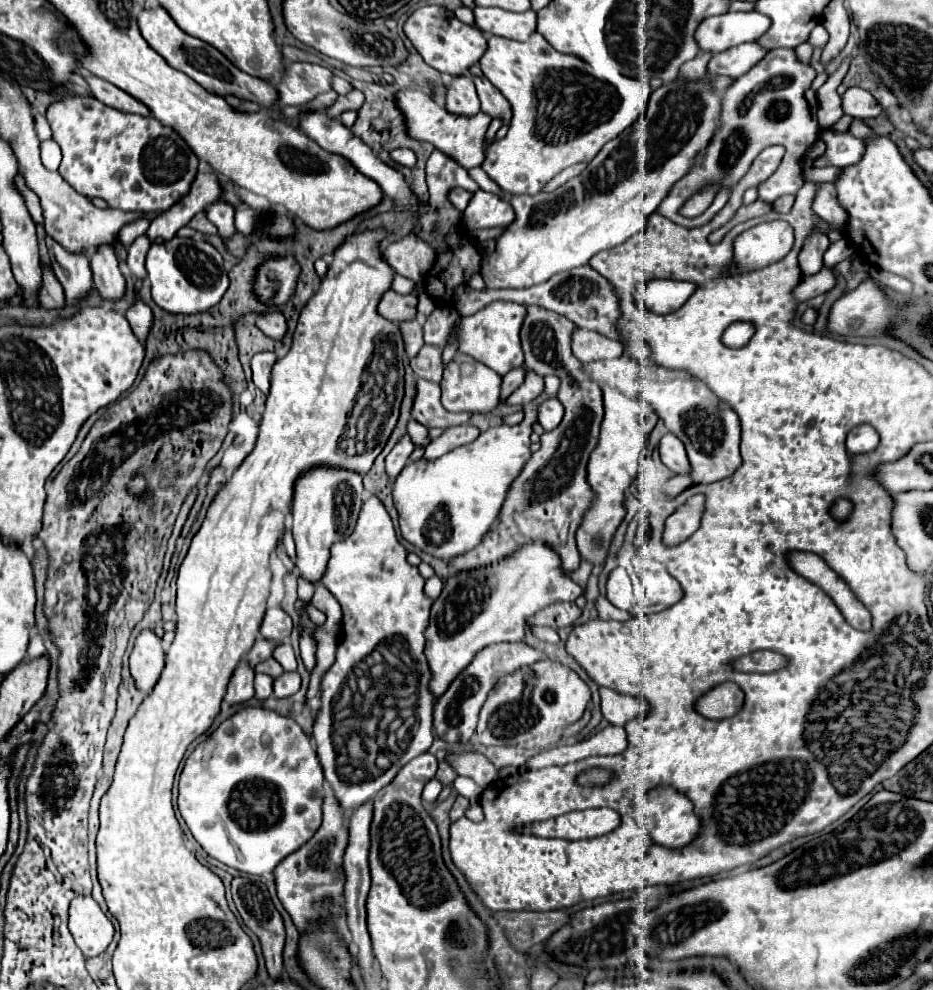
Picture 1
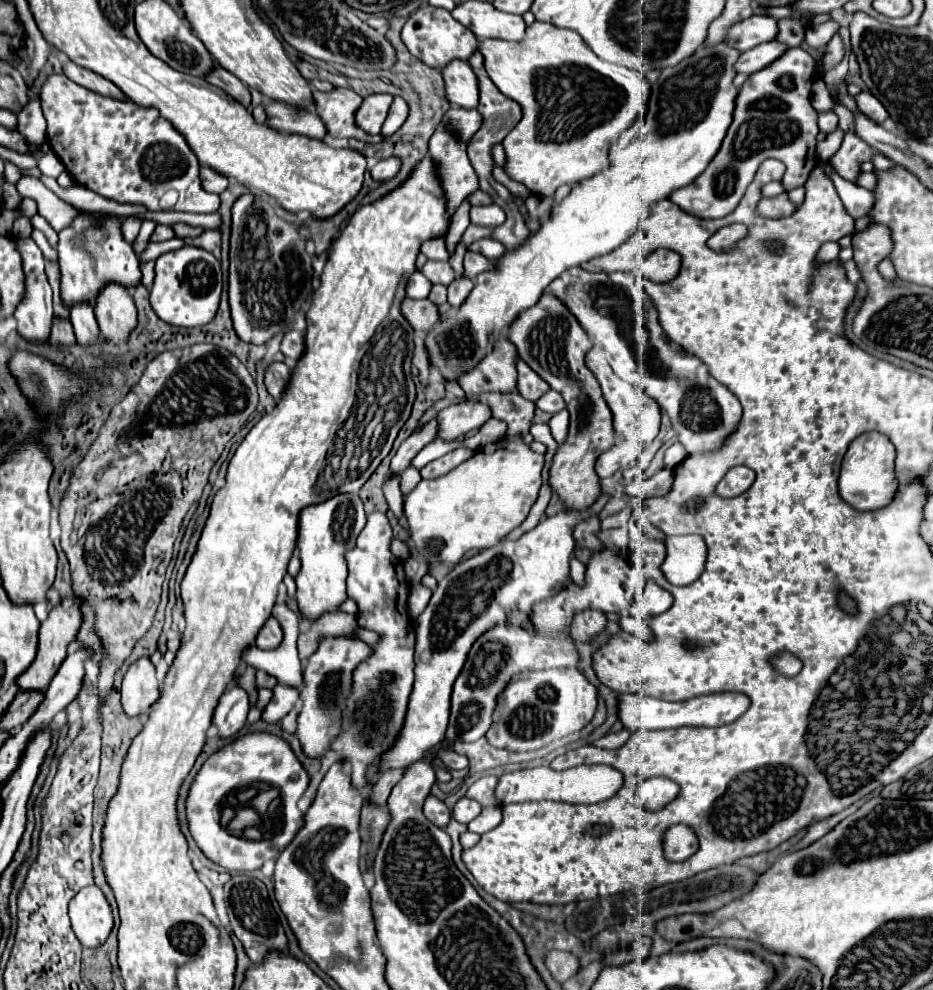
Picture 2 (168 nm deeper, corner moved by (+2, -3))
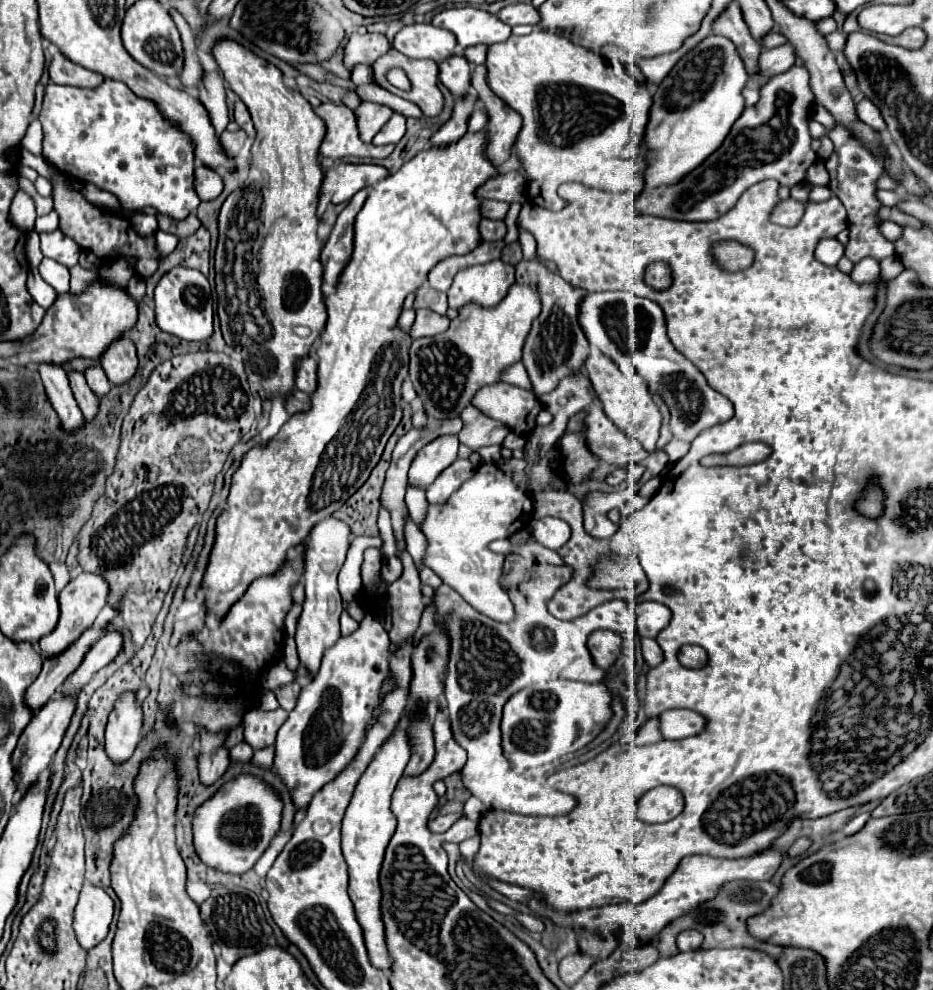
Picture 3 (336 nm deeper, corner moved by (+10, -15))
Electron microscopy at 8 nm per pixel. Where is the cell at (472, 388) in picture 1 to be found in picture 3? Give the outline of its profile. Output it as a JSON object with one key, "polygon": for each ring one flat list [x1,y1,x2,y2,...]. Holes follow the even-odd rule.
{"polygon":[[457,435,439,437,427,443,425,449,419,451,411,463,409,485,425,491,429,483,433,483,433,479,437,479,437,475,441,475,441,471,445,471,457,459,457,447]]}

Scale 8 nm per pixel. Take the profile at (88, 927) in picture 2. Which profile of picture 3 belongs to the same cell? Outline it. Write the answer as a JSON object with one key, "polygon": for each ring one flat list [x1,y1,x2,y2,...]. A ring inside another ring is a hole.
{"polygon":[[85,881,73,919,79,943,85,949,91,949,97,943,101,943,107,937,111,919,113,919,113,899,101,887,95,887,89,881]]}

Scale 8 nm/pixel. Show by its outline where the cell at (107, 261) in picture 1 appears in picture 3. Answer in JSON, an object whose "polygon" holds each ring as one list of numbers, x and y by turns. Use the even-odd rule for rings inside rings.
{"polygon":[[119,339,115,341,101,357,101,365,103,371,109,379,111,385,121,385,127,383,135,371,137,371,137,355,135,355,135,345,131,343,131,339]]}

